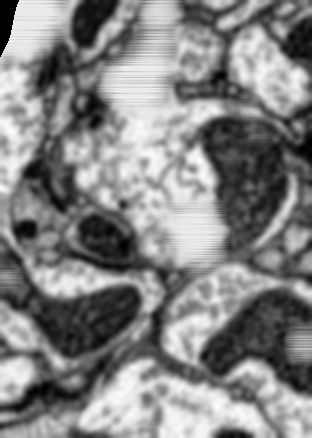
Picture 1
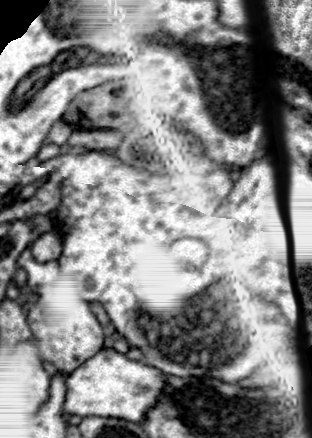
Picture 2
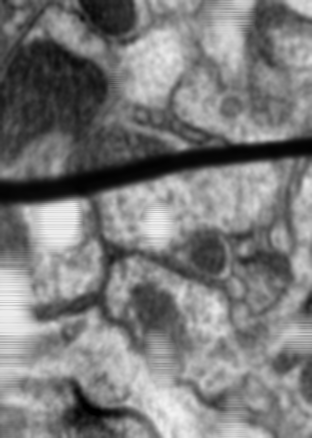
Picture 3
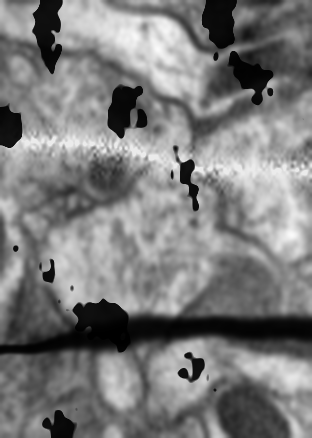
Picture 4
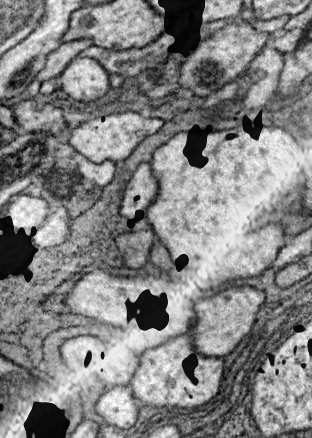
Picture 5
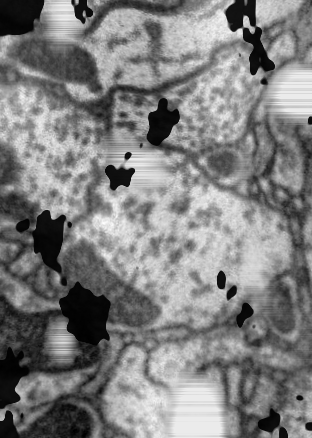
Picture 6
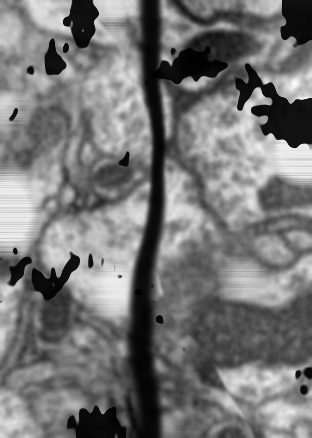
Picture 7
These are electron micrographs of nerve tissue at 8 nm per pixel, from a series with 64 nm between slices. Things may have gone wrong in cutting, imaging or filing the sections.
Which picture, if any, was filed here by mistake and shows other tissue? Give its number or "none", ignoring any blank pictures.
5

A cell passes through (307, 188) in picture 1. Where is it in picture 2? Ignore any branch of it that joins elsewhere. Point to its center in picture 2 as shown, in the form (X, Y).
(260, 379)

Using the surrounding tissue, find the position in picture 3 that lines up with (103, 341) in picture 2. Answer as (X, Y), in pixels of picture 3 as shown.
(174, 111)

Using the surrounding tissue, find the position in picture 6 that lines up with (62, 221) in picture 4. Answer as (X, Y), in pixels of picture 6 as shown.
(262, 205)

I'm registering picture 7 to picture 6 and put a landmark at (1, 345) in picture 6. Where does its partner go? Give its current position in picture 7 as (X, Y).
(292, 339)

